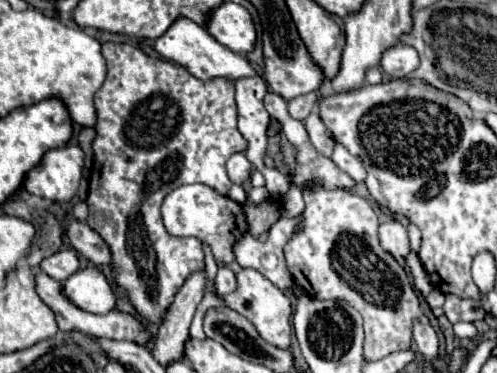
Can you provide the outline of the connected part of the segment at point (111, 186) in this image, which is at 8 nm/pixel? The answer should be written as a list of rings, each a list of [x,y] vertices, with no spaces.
[[[106,42],[106,44],[102,44],[102,56],[106,58],[106,64],[108,64],[108,76],[106,76],[106,80],[104,80],[104,84],[100,86],[100,90],[96,92],[96,100],[94,100],[94,104],[96,104],[96,110],[98,110],[98,122],[96,122],[96,126],[94,126],[94,130],[96,130],[96,138],[94,138],[94,142],[92,142],[92,148],[94,150],[114,150],[114,152],[108,152],[108,154],[114,154],[116,158],[114,158],[114,162],[112,164],[108,164],[108,162],[96,162],[96,164],[92,164],[92,172],[90,172],[90,190],[88,190],[88,198],[86,198],[86,204],[88,204],[88,220],[86,220],[86,224],[92,228],[92,230],[96,230],[106,242],[108,242],[108,246],[110,246],[110,250],[112,250],[112,270],[114,270],[114,274],[116,274],[116,284],[120,284],[122,288],[126,288],[126,292],[128,292],[128,296],[130,296],[130,302],[134,304],[134,308],[136,308],[136,312],[140,312],[142,316],[146,316],[146,318],[150,318],[150,322],[160,322],[162,320],[162,316],[166,314],[166,308],[170,306],[170,300],[174,298],[174,294],[176,294],[176,290],[186,282],[186,278],[190,278],[194,272],[198,272],[198,270],[202,270],[204,268],[204,250],[202,250],[202,242],[198,240],[198,238],[176,238],[176,236],[170,236],[168,232],[166,232],[166,228],[162,226],[162,216],[160,216],[160,204],[162,204],[162,200],[164,200],[164,196],[166,194],[170,194],[174,188],[178,188],[178,186],[182,186],[182,184],[196,184],[196,182],[202,182],[202,184],[208,184],[208,186],[214,186],[218,192],[222,192],[222,194],[228,194],[228,190],[230,190],[230,186],[232,186],[232,182],[230,182],[230,178],[228,178],[228,174],[226,174],[226,160],[234,154],[234,152],[240,152],[240,150],[246,150],[248,148],[248,142],[246,142],[246,138],[240,134],[240,130],[238,130],[238,126],[236,126],[236,102],[234,102],[234,84],[230,84],[228,80],[222,80],[222,78],[218,78],[218,80],[210,80],[210,82],[202,82],[202,80],[198,80],[198,78],[194,78],[194,76],[190,76],[188,74],[188,70],[184,70],[182,66],[178,66],[178,64],[174,64],[174,62],[170,62],[170,60],[164,60],[164,58],[160,58],[160,56],[150,56],[150,54],[146,54],[144,50],[140,50],[140,48],[136,48],[136,46],[132,46],[132,44],[128,44],[128,42]]]

